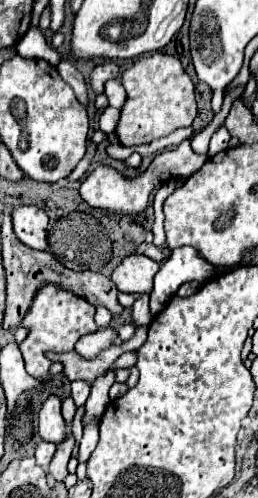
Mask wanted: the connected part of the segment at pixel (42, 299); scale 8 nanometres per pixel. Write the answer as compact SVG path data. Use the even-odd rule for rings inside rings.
M44 283L36 291L28 313L20 323L22 327L28 329L26 339L20 343L20 351L22 351L24 361L26 361L26 371L34 379L42 379L44 387L52 385L52 381L54 381L54 377L50 375L52 359L48 359L48 353L72 351L74 343L82 335L94 333L98 329L94 323L94 313L96 313L96 307L90 305L88 301L84 301L84 297L76 297L76 293L64 289L56 283Z

